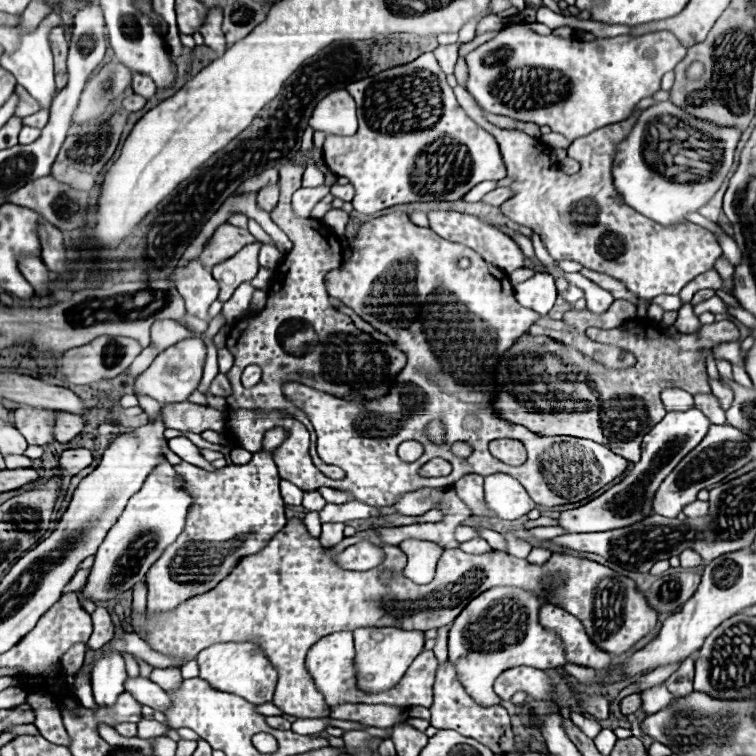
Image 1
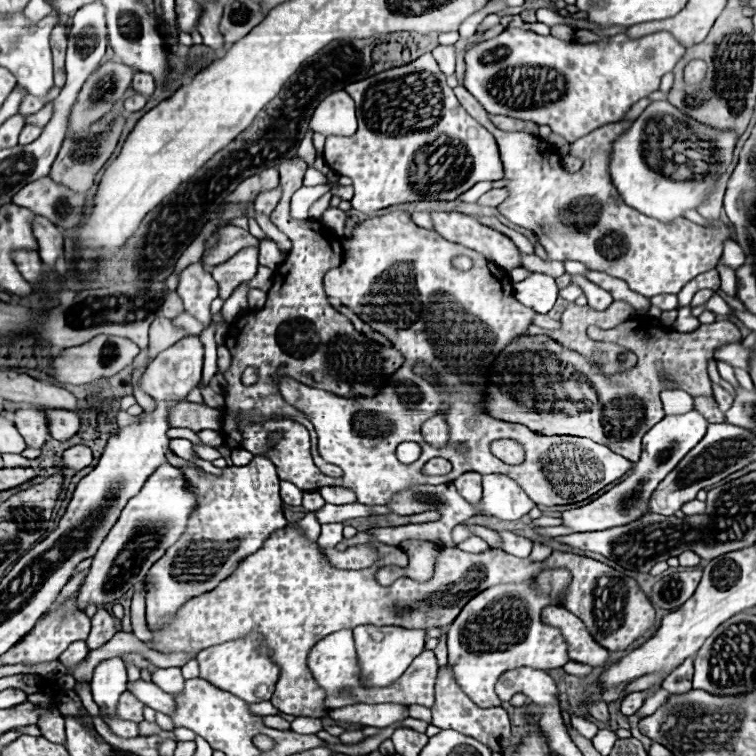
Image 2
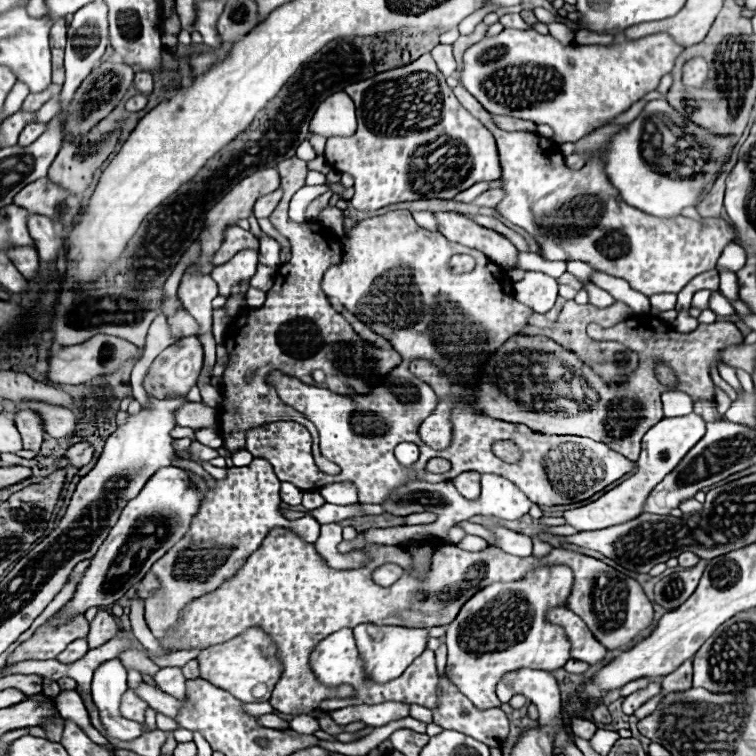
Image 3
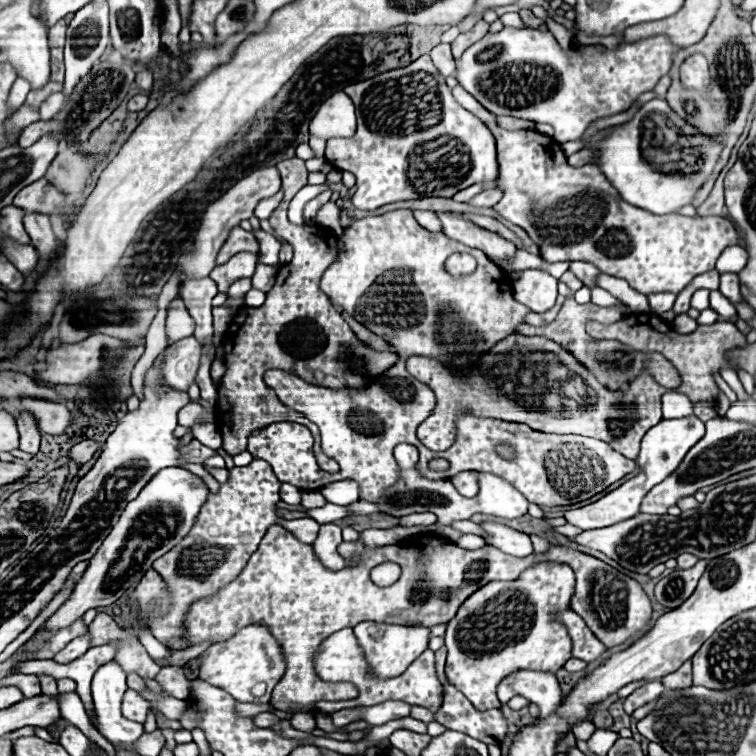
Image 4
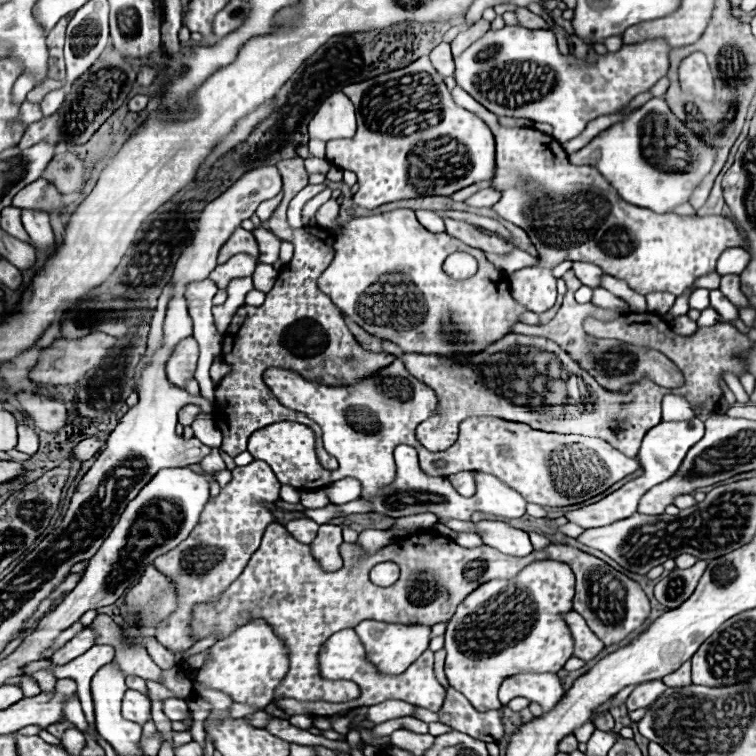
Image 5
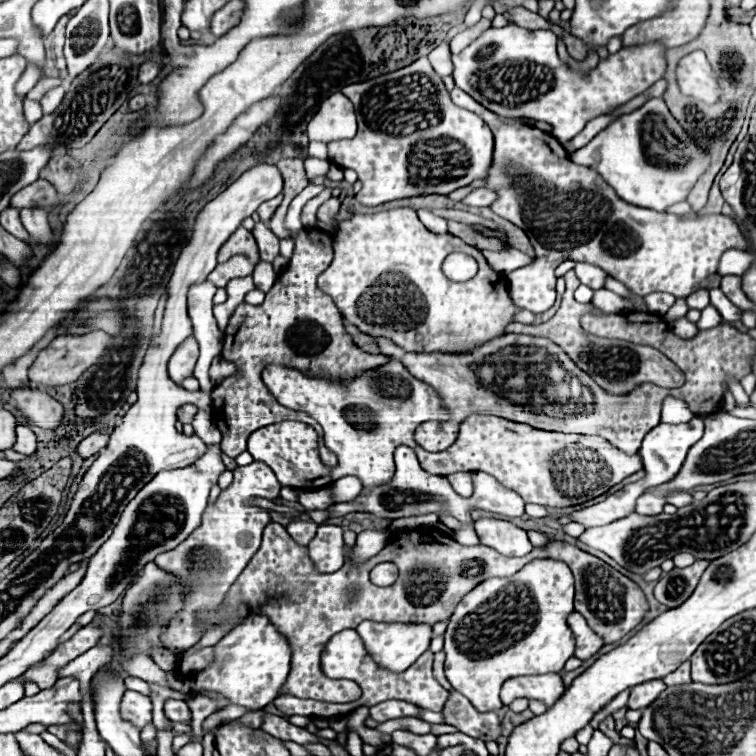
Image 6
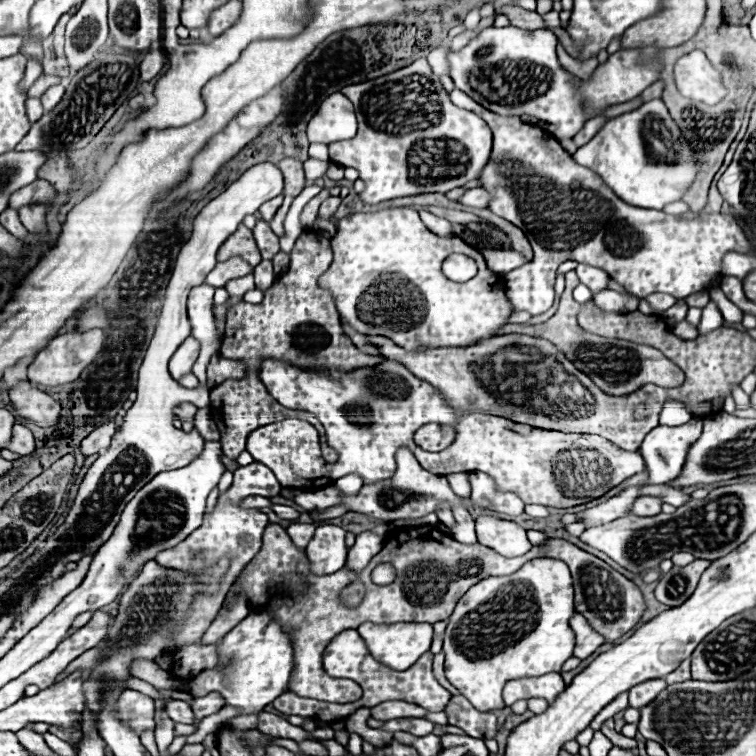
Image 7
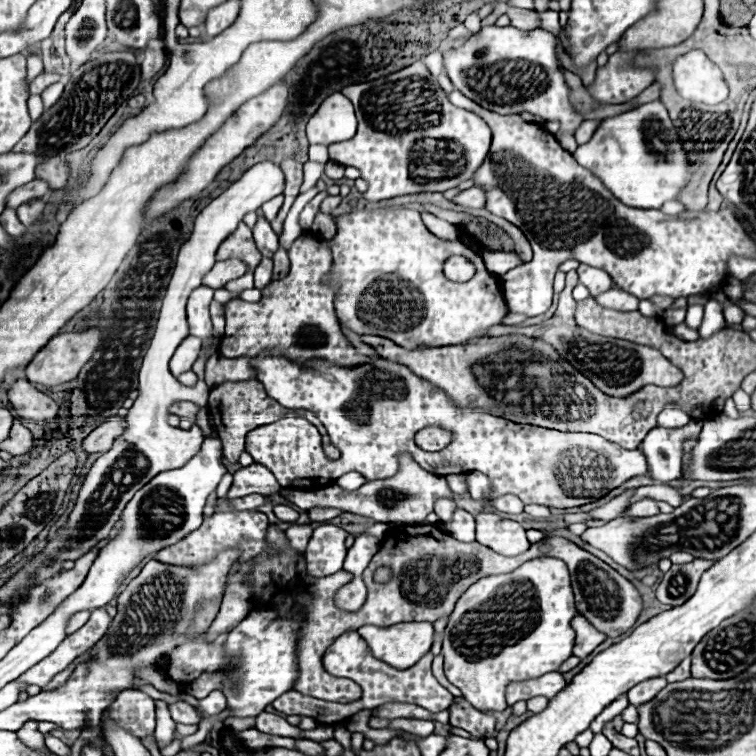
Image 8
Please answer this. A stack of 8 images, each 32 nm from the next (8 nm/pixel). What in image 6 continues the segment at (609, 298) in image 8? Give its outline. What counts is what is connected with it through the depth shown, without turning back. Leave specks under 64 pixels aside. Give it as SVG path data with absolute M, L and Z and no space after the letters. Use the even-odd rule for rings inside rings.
M600 288L594 292L594 298L592 298L592 304L604 312L616 312L616 314L622 314L622 312L632 312L632 302L606 290L606 288Z

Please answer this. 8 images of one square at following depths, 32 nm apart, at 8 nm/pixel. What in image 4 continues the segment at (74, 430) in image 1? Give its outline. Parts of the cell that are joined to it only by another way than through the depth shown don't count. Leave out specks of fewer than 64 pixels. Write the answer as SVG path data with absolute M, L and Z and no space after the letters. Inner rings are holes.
M22 398L22 408L32 412L38 420L42 432L52 436L62 436L72 426L72 414L64 404L36 400L36 398Z

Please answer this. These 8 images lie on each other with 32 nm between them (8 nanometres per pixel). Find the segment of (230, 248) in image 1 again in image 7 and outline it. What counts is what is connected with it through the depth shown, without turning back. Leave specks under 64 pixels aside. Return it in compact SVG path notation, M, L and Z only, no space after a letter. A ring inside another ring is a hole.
M240 226L238 232L234 232L234 236L230 236L230 240L226 240L226 244L222 244L222 248L218 250L218 262L224 262L232 256L242 256L252 266L260 262L260 252L252 238L252 230L248 230L246 226Z

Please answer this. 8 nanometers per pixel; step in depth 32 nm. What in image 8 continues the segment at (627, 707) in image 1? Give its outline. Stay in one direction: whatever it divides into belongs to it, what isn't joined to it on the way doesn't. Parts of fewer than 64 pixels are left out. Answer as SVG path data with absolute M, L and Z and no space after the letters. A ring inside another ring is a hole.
M654 678L654 680L646 680L634 688L630 688L628 692L628 700L632 706L642 706L646 702L650 702L660 690L666 688L666 678Z

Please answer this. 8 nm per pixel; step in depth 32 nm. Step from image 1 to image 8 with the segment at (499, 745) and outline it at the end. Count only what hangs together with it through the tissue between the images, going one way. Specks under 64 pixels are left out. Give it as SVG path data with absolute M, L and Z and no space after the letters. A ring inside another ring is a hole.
M462 696L454 698L454 702L448 706L448 712L450 712L450 726L462 728L476 738L492 738L496 732L496 718L488 712L478 712Z

